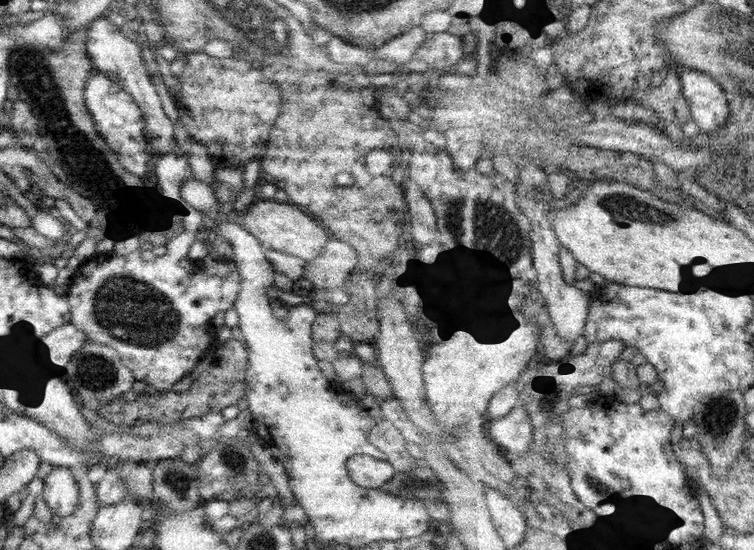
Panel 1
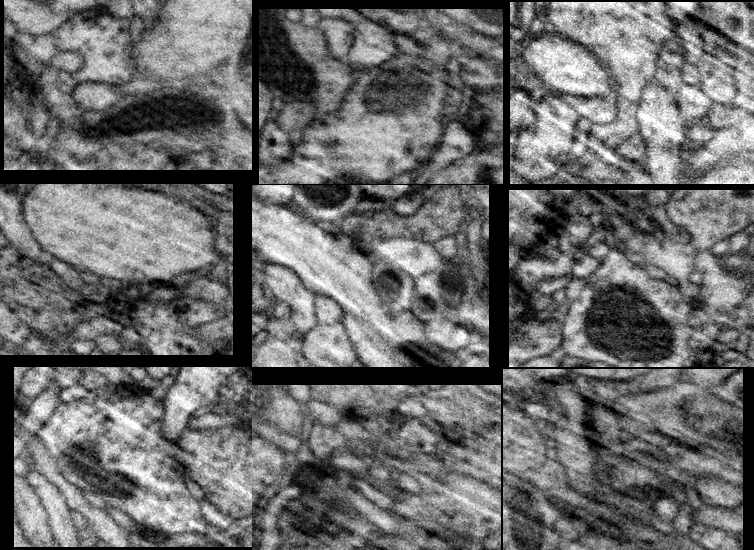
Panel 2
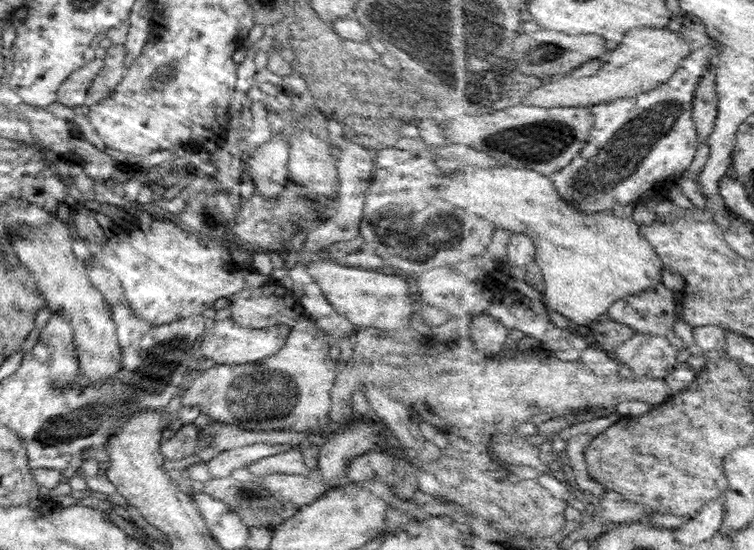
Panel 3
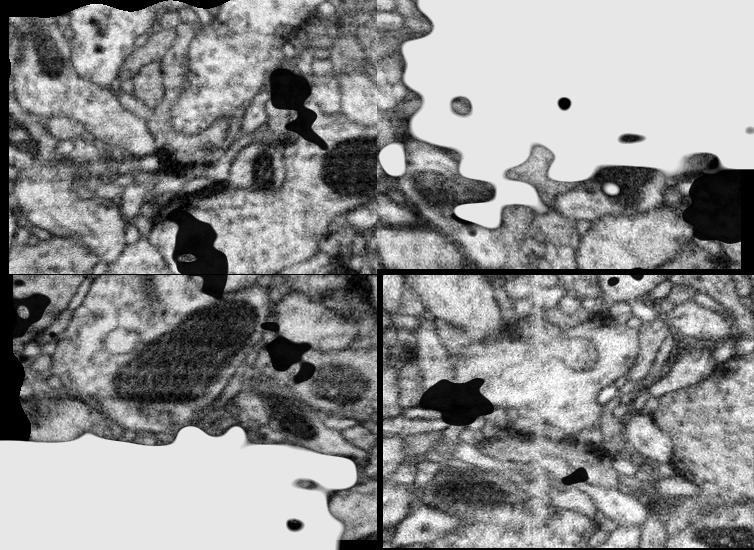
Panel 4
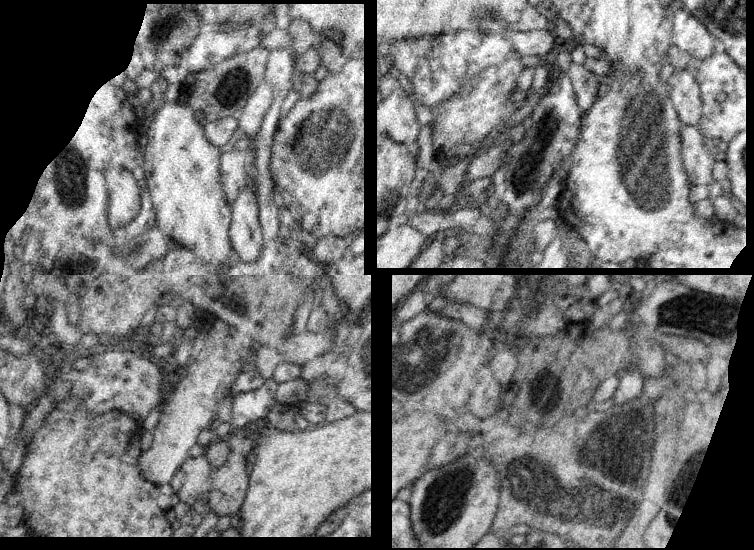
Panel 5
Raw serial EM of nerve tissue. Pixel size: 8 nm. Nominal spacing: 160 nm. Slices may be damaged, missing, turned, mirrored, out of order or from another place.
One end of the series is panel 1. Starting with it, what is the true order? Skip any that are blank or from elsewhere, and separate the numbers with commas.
1, 2, 5, 3, 4

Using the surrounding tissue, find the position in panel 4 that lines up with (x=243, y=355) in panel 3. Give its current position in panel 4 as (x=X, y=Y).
(x=310, y=336)

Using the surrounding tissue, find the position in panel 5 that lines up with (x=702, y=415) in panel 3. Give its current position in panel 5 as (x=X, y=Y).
(x=115, y=497)

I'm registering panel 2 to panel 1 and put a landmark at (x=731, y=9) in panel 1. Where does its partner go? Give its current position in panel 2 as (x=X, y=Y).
(x=716, y=393)

